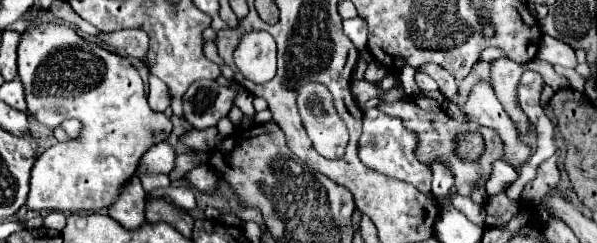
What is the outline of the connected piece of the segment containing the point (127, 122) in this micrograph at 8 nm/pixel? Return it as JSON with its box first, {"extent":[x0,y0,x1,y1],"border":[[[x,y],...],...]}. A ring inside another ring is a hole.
{"extent":[18,22,172,212],"border":[[[56,22],[32,24],[24,30],[18,44],[18,78],[24,84],[28,112],[40,124],[60,124],[66,118],[78,118],[82,132],[75,143],[60,143],[50,146],[36,158],[31,171],[30,191],[26,206],[30,210],[54,209],[78,212],[100,210],[110,206],[120,196],[120,188],[134,176],[140,156],[154,144],[166,140],[172,132],[172,122],[162,112],[154,112],[144,94],[144,84],[138,70],[126,56],[114,54],[100,44],[84,40],[74,28]],[[50,94],[54,94],[54,116],[50,110]],[[34,110],[46,110],[46,114],[34,114]]]}

